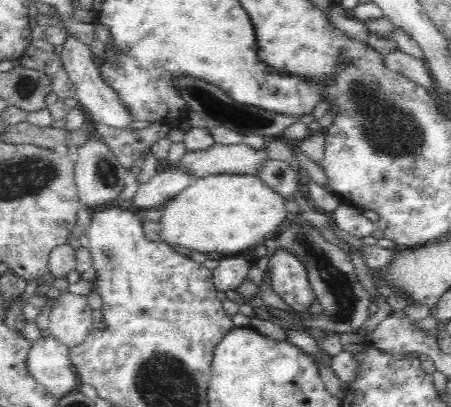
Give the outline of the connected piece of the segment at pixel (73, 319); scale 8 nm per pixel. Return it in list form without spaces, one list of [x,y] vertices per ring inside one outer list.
[[[62,292],[53,300],[48,333],[69,351],[79,346],[94,329],[92,311],[86,296]]]

